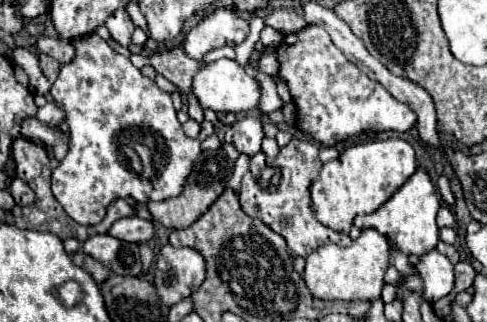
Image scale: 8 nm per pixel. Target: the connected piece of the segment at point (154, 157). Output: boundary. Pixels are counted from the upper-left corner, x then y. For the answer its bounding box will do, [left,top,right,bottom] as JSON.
[50,34,214,226]

